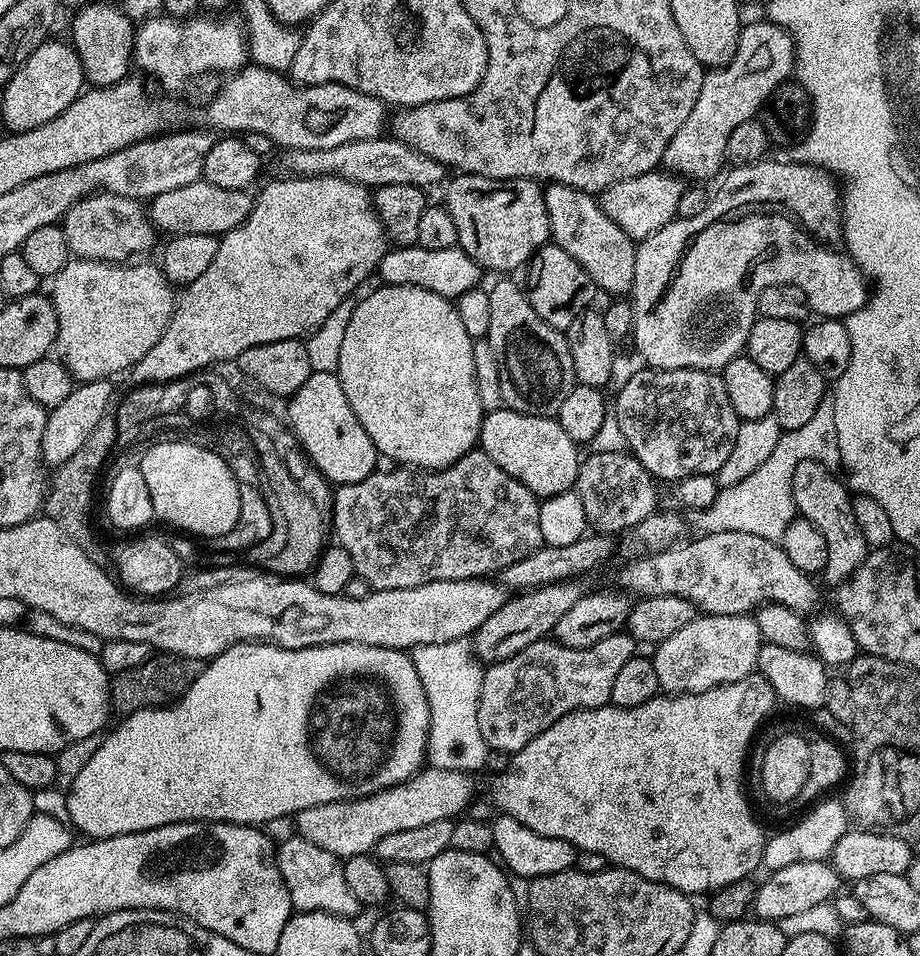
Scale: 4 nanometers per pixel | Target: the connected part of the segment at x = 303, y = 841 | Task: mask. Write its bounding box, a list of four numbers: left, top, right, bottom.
[278,835,361,918]

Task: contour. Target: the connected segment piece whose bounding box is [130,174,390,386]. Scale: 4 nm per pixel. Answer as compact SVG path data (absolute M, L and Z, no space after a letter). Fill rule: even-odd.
M291 174L283 177L285 180L272 180L264 189L261 190L260 196L255 197L252 212L234 230L230 230L224 236L219 237L220 245L218 254L214 254L214 262L210 262L209 268L204 271L194 282L190 282L179 293L172 309L172 317L162 330L162 338L150 346L147 354L142 354L135 366L130 370L132 384L139 386L141 384L166 384L173 380L183 380L191 377L191 372L200 372L203 368L211 369L217 364L235 361L237 356L242 354L242 350L250 350L250 346L262 346L266 342L286 341L301 339L307 337L309 333L315 331L326 318L333 313L334 308L344 299L353 295L355 288L367 278L368 275L375 273L380 267L380 259L390 247L390 241L382 222L376 217L376 207L372 205L372 192L362 187L360 184L350 182L346 178L337 176L293 176Z

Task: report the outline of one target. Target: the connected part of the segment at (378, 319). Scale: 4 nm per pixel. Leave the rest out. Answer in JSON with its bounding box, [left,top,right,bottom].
[336,284,486,474]

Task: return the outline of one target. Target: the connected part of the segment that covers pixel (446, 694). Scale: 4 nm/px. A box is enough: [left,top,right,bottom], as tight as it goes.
[403,644,490,768]

